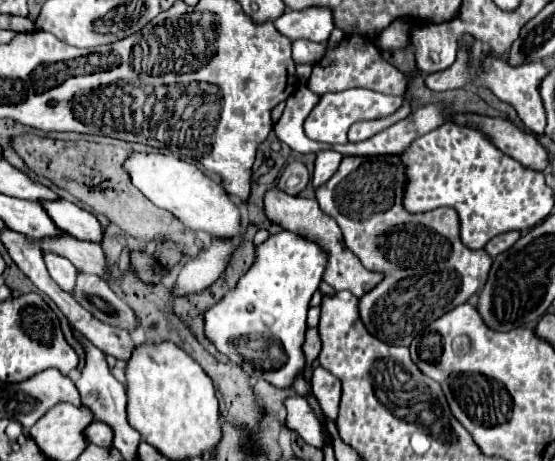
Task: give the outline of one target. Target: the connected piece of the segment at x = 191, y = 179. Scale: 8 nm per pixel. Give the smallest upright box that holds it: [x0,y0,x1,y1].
[124,151,242,241]

